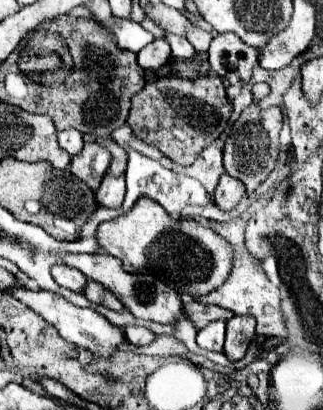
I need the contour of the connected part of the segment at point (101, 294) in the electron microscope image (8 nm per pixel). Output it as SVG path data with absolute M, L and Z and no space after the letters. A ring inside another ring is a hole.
M87 281L83 293L93 303L105 305L107 309L113 309L113 311L125 311L125 305L117 297L113 297L113 293L109 289L105 289L103 285L99 285L97 281Z

